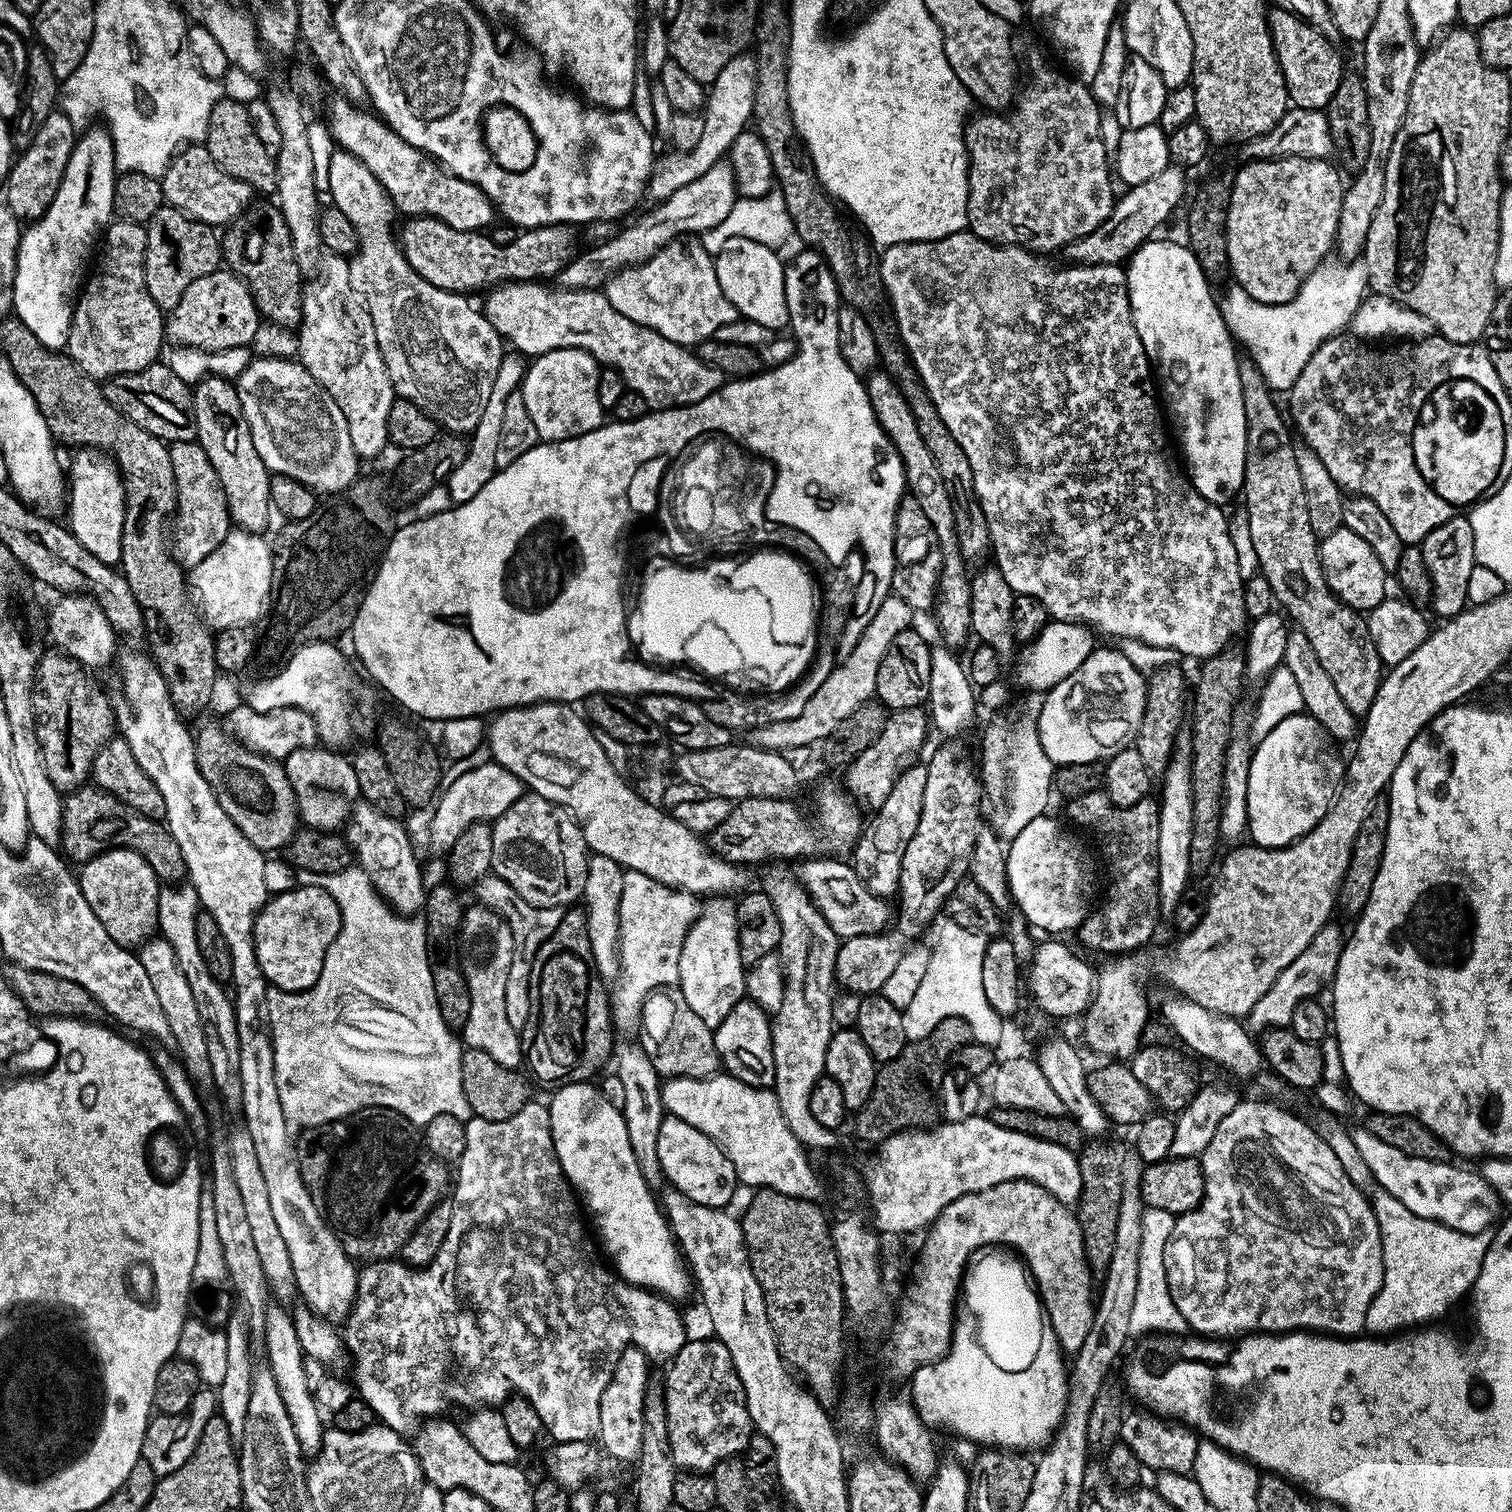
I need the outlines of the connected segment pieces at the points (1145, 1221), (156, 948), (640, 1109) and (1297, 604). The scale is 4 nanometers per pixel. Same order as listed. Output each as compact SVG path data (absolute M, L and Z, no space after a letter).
M1145 1207L1142 1214L1142 1244L1138 1250L1138 1290L1134 1294L1134 1310L1130 1310L1130 1332L1133 1337L1140 1338L1145 1334L1180 1334L1185 1331L1186 1325L1182 1314L1178 1314L1176 1299L1166 1290L1170 1271L1166 1257L1175 1225L1176 1216L1173 1213Z
M149 938L139 945L138 955L142 966L146 966L146 975L154 986L154 994L158 994L158 1002L166 1013L166 1022L170 1022L171 1041L176 1044L179 1059L185 1071L193 1081L211 1081L210 1054L206 1051L206 1030L202 1030L202 1018L198 1015L194 997L190 990L190 982L186 982L182 974L182 966L178 966L178 957L174 954L174 946L163 938Z
M622 1038L613 1045L614 1073L620 1078L625 1089L624 1106L621 1108L626 1122L627 1134L630 1137L630 1146L638 1161L639 1169L650 1186L661 1183L663 1172L658 1162L658 1133L661 1122L664 1121L664 1103L661 1100L660 1085L662 1078L652 1066L643 1045L632 1038Z
M1250 358L1239 361L1238 378L1242 386L1242 410L1246 414L1246 466L1242 496L1243 499L1248 499L1248 540L1252 543L1252 552L1256 555L1261 570L1264 571L1263 583L1274 590L1277 605L1286 613L1287 619L1292 624L1296 623L1293 625L1302 634L1306 634L1310 646L1314 646L1314 654L1318 654L1322 670L1330 674L1330 682L1334 682L1334 690L1338 690L1342 702L1346 702L1346 710L1362 718L1370 710L1382 679L1380 655L1368 633L1368 621L1355 608L1343 604L1326 582L1320 565L1318 537L1310 526L1310 510L1306 510L1306 490L1302 486L1302 474L1298 474L1294 432L1285 413L1283 416L1276 405L1277 397L1273 389L1269 388L1266 378L1262 378L1258 366Z

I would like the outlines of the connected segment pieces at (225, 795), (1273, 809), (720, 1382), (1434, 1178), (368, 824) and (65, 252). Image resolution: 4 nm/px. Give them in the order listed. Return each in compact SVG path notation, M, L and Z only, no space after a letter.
M204 724L200 729L195 729L196 765L202 778L210 782L210 790L214 790L222 810L230 814L234 826L238 826L238 830L242 830L242 834L250 838L255 848L265 854L271 854L275 848L283 849L292 840L292 835L298 831L298 825L301 823L300 812L296 808L296 795L290 786L290 778L286 778L283 763L271 760L269 756L264 756L260 752L252 751L225 731L221 725L220 728L216 724Z
M1297 714L1290 718L1282 718L1282 722L1278 722L1278 726L1274 726L1274 730L1270 730L1265 736L1259 737L1258 743L1260 745L1255 745L1249 762L1247 835L1250 837L1251 843L1260 848L1285 848L1287 844L1293 844L1298 838L1302 838L1307 832L1314 830L1314 826L1318 826L1320 819L1332 807L1332 802L1336 799L1336 793L1342 783L1342 756L1340 760L1339 754L1332 749L1334 747L1333 741L1328 733L1324 731L1323 726L1313 716L1307 714Z
M709 1338L709 1340L689 1339L676 1351L675 1356L671 1357L669 1364L672 1365L668 1368L668 1377L665 1378L664 1384L662 1383L662 1391L664 1393L664 1405L666 1406L666 1426L670 1438L670 1454L674 1458L677 1469L683 1470L685 1473L711 1473L712 1469L718 1466L718 1462L722 1462L731 1456L739 1456L748 1447L754 1435L754 1425L748 1413L748 1403L744 1397L742 1378L738 1378L738 1370L734 1370L734 1358L730 1358L730 1350L726 1350L726 1346L721 1340L715 1338Z
M1367 1126L1353 1127L1351 1134L1358 1154L1362 1154L1362 1162L1370 1166L1373 1181L1383 1191L1398 1198L1398 1202L1402 1202L1406 1210L1466 1234L1485 1233L1493 1227L1492 1219L1502 1209L1502 1201L1490 1182L1480 1176L1479 1171L1472 1169L1471 1172L1468 1168L1459 1168L1458 1165L1447 1164L1444 1160L1412 1156L1411 1151L1403 1152L1398 1150L1398 1146L1390 1146L1390 1142L1382 1142Z
M356 802L346 821L346 839L352 846L355 863L370 878L384 903L401 914L416 914L424 906L426 883L420 874L416 848L404 829L404 823L403 819L390 817L377 805Z
M107 127L88 128L85 132L83 129L82 135L77 139L76 148L66 162L66 170L62 174L58 194L54 194L54 202L50 202L46 214L42 214L39 220L31 221L23 229L12 283L12 312L15 319L24 324L26 330L30 330L34 338L38 338L38 342L42 342L42 346L60 350L68 343L68 327L72 324L74 297L85 279L90 257L98 244L98 237L105 231L106 225L114 216L112 199L117 175L116 155L112 136Z

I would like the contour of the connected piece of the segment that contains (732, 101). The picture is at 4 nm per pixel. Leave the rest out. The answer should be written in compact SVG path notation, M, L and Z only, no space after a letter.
M737 54L722 66L718 78L706 92L706 103L702 108L704 125L702 138L693 148L687 150L668 150L664 157L657 159L652 165L652 174L648 177L647 195L659 202L670 198L674 190L682 190L686 182L694 182L694 178L702 178L710 166L721 163L727 157L730 146L738 134L749 127L754 106L754 82L756 81L756 58L752 54Z

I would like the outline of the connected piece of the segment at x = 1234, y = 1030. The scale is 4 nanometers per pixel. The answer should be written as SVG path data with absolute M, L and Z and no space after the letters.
M1168 994L1160 1004L1160 1012L1164 1015L1165 1022L1172 1027L1173 1034L1185 1044L1183 1047L1189 1053L1192 1051L1194 1055L1210 1060L1236 1076L1259 1074L1260 1064L1262 1068L1265 1063L1264 1054L1259 1043L1237 1017L1211 1012L1206 1010L1206 1006L1198 1006L1198 1002L1179 994Z

